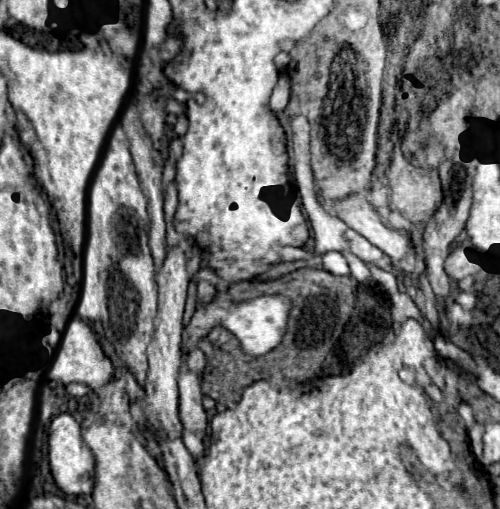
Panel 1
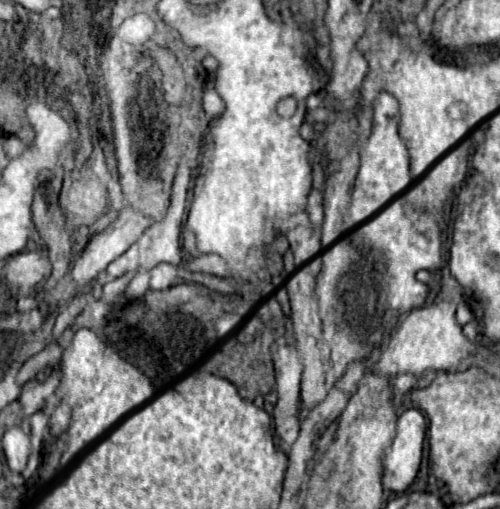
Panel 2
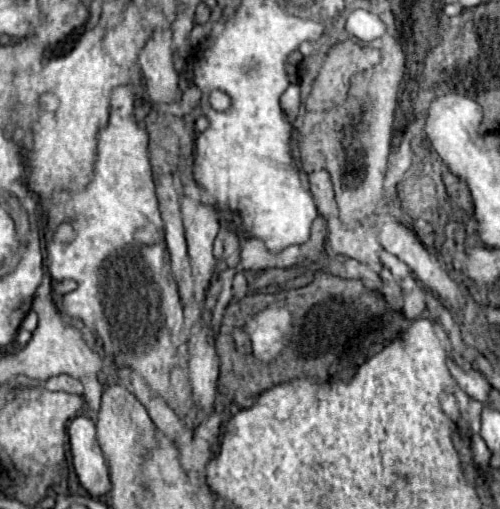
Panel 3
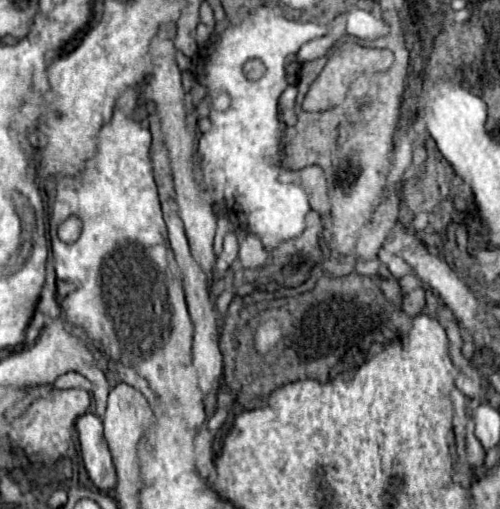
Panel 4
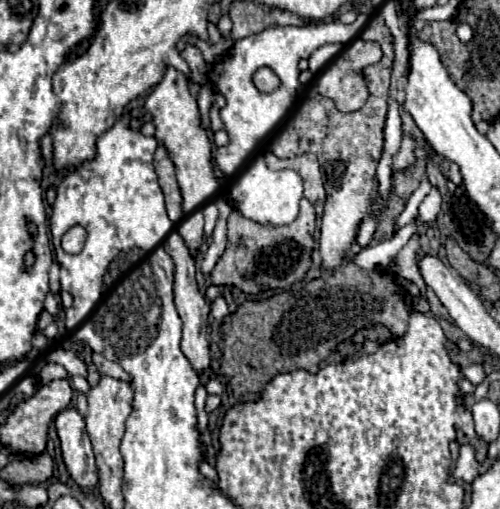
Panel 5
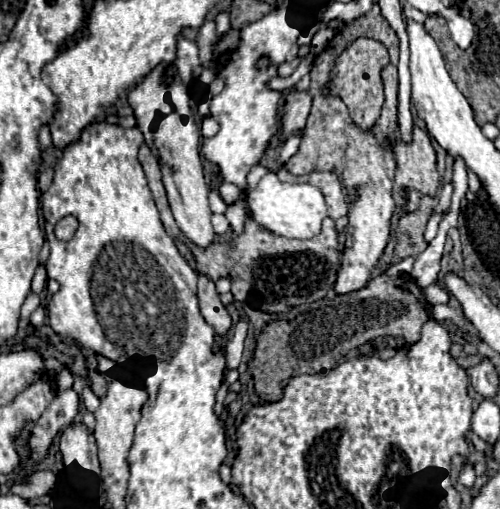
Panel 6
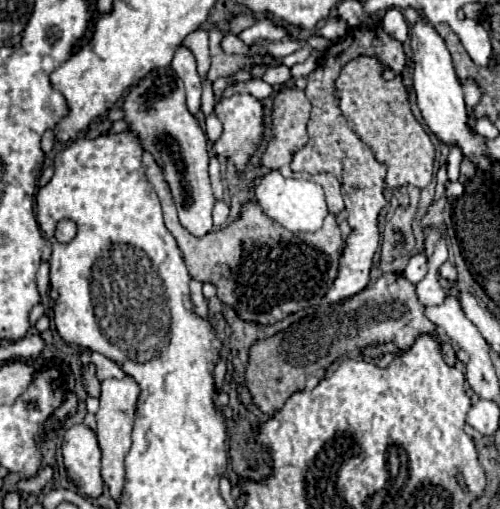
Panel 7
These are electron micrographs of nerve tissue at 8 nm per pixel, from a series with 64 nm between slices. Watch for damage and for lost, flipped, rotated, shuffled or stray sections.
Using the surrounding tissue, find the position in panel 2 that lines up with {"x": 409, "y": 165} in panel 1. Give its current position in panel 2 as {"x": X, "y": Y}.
{"x": 89, "y": 169}

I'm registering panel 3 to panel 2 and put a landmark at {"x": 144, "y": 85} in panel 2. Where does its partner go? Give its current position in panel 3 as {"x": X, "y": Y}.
{"x": 359, "y": 80}

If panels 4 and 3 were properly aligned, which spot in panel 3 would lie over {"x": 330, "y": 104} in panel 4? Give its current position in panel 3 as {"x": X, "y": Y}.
{"x": 333, "y": 105}

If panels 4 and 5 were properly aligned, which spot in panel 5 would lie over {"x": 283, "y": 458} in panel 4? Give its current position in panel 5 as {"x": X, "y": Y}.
{"x": 274, "y": 448}

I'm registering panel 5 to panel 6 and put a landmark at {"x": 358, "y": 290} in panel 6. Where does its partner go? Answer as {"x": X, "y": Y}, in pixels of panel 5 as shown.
{"x": 340, "y": 280}

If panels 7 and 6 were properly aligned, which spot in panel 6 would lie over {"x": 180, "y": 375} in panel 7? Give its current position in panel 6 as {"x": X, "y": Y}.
{"x": 192, "y": 373}

